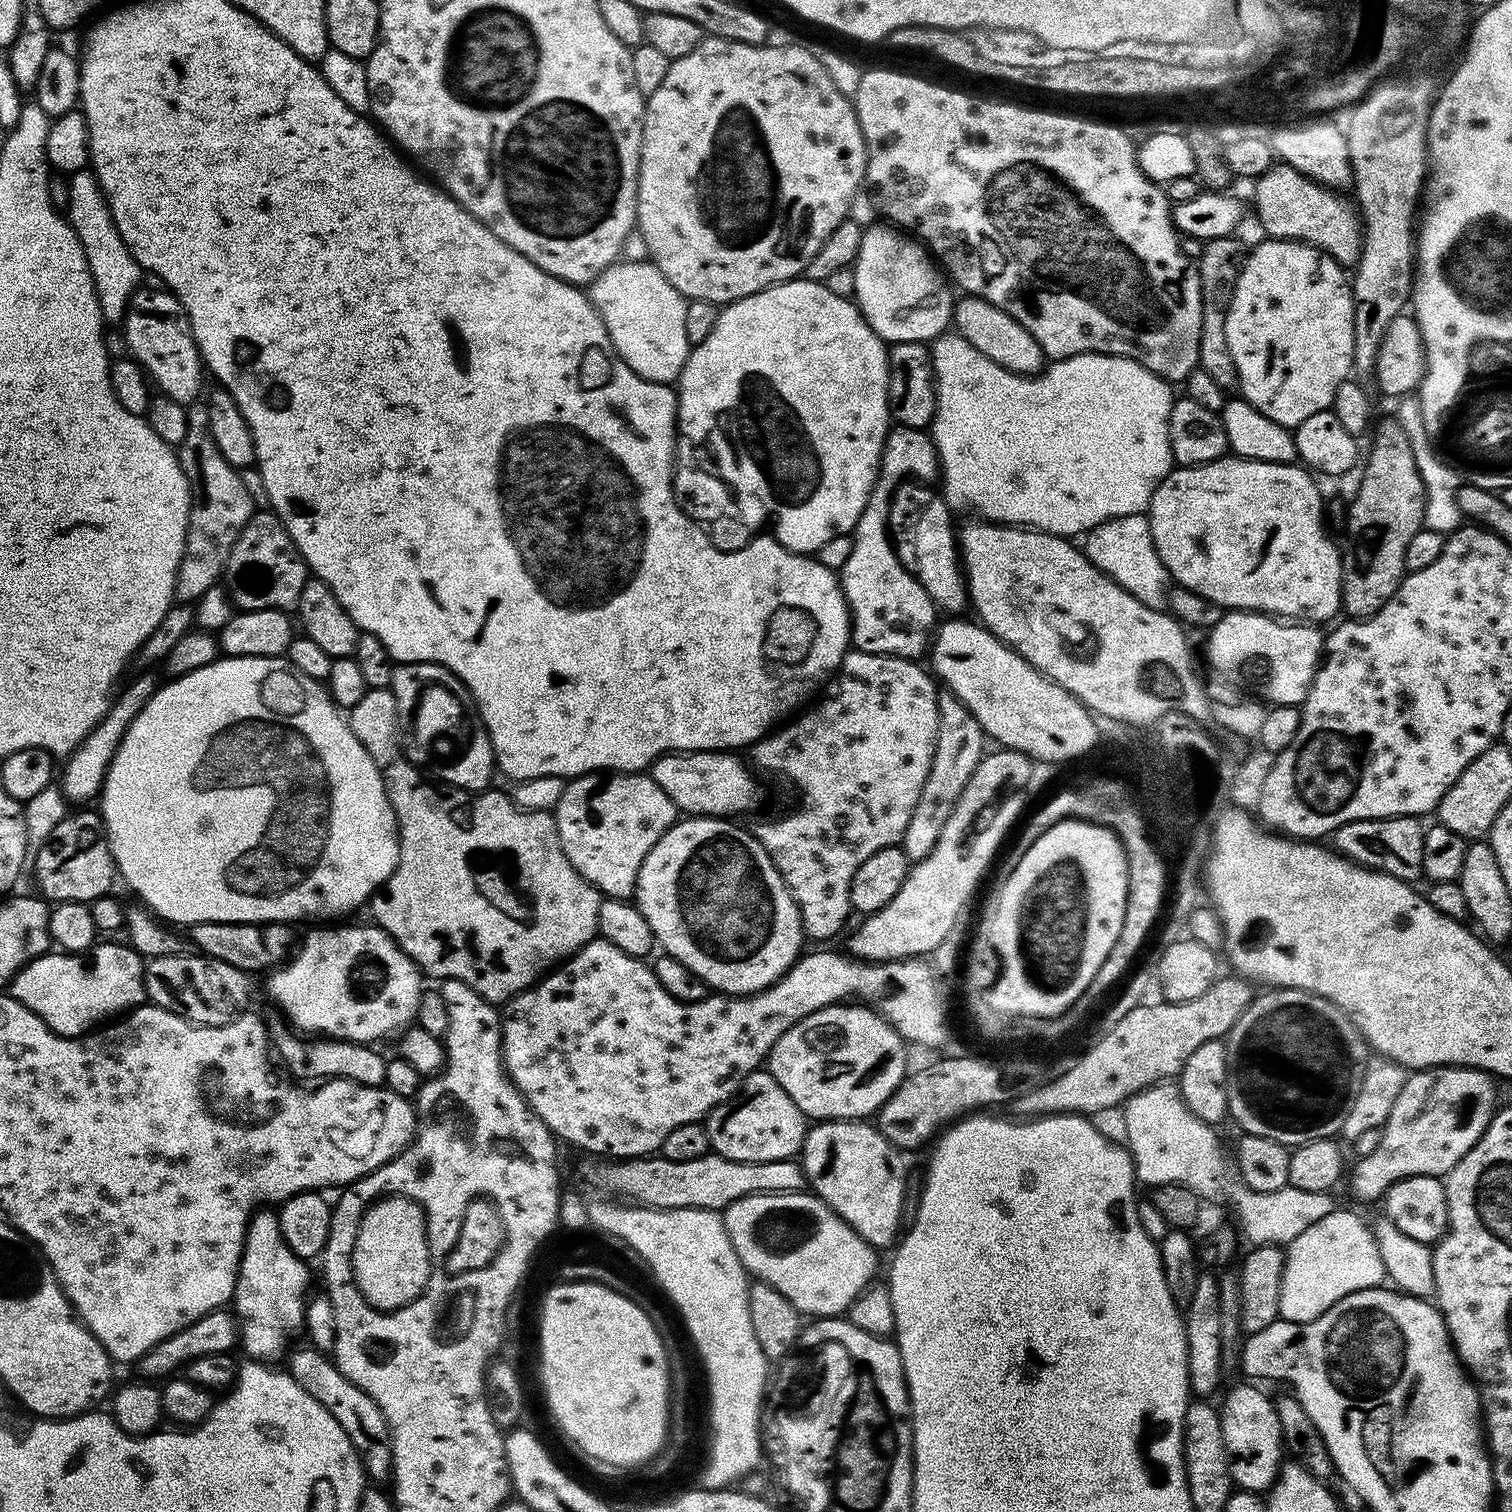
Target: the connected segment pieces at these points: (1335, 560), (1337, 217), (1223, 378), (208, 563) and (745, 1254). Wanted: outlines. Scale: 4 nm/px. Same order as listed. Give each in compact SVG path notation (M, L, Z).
M1229 454L1222 460L1209 464L1193 464L1191 466L1176 466L1168 477L1155 485L1152 490L1152 500L1146 511L1148 525L1154 538L1154 546L1166 566L1169 577L1179 587L1188 588L1198 593L1202 598L1219 604L1225 610L1247 610L1271 614L1277 618L1295 618L1300 622L1320 622L1328 620L1337 611L1341 611L1340 595L1342 594L1342 559L1341 549L1336 549L1334 541L1328 537L1324 529L1324 500L1320 497L1320 488L1315 484L1313 473L1299 463L1279 464L1278 462L1262 462L1261 460L1246 460L1235 454Z
M1283 162L1273 163L1261 176L1255 177L1254 184L1252 200L1256 203L1256 216L1271 239L1300 240L1321 248L1341 266L1352 266L1359 261L1362 221L1357 209L1351 203L1348 205L1339 191L1306 178Z
M1239 235L1223 236L1207 241L1200 252L1200 289L1202 290L1202 338L1198 338L1198 354L1202 370L1226 394L1232 394L1240 387L1238 370L1234 366L1234 357L1230 355L1230 346L1226 346L1226 314L1234 294L1240 266L1244 262L1246 247Z
M197 402L188 408L188 425L186 426L186 438L178 445L180 465L188 479L188 490L191 496L188 510L188 541L182 554L182 562L178 566L178 578L176 579L176 600L180 602L196 602L206 594L206 590L217 587L219 576L225 575L228 559L232 553L234 542L254 515L252 508L252 492L248 484L243 480L238 469L222 456L214 438L210 432L210 414L208 404Z
M808 1190L799 1192L760 1192L757 1196L738 1198L723 1209L724 1229L749 1277L774 1286L808 1318L836 1318L847 1313L869 1284L877 1279L877 1249L871 1248L825 1200Z

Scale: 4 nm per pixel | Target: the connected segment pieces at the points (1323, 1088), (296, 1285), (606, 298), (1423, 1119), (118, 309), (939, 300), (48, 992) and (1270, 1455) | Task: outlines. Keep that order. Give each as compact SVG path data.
M1273 987L1265 996L1257 995L1248 1008L1238 1018L1231 1032L1226 1036L1228 1049L1228 1110L1231 1119L1236 1119L1236 1124L1241 1133L1250 1136L1270 1138L1274 1142L1285 1146L1299 1146L1315 1140L1327 1140L1335 1137L1341 1131L1347 1114L1350 1113L1354 1100L1358 1097L1359 1087L1362 1086L1364 1067L1370 1059L1369 1049L1360 1032L1349 1020L1348 1015L1337 1004L1331 1004L1326 998L1315 996L1313 992L1304 992L1301 988Z
M257 1210L253 1212L244 1235L244 1253L240 1259L240 1272L236 1276L234 1315L238 1321L238 1344L244 1347L245 1357L256 1362L276 1362L280 1355L289 1351L288 1339L301 1331L304 1322L304 1305L310 1299L308 1292L309 1265L286 1246L280 1229L280 1218L275 1211Z
M633 230L628 235L622 256L623 259L610 265L597 280L592 281L590 299L622 362L626 362L634 374L650 382L671 385L679 381L684 363L688 361L688 300L678 289L670 286L670 282L657 270L655 264L645 262L648 260L646 238L642 238L640 231Z
M1447 1064L1445 1068L1421 1068L1413 1071L1407 1077L1405 1085L1399 1091L1398 1098L1395 1099L1393 1109L1390 1110L1389 1117L1386 1118L1383 1127L1380 1128L1380 1141L1378 1146L1368 1156L1361 1156L1355 1162L1356 1166L1351 1167L1350 1175L1347 1177L1348 1184L1352 1187L1352 1192L1360 1200L1365 1200L1366 1203L1372 1204L1383 1201L1384 1195L1390 1190L1390 1186L1394 1186L1399 1180L1405 1180L1411 1176L1434 1176L1437 1178L1447 1177L1448 1172L1457 1162L1465 1156L1470 1149L1482 1138L1482 1134L1492 1125L1492 1117L1498 1111L1498 1103L1496 1104L1496 1084L1497 1081L1493 1079L1489 1073L1478 1070L1477 1068L1466 1068L1459 1064Z
M85 170L71 173L68 189L70 202L66 209L66 219L72 225L74 234L78 234L78 242L82 242L88 269L94 278L98 306L109 325L119 325L128 312L128 303L131 302L132 295L141 287L141 266L130 254L126 242L122 242L122 234L118 234L118 226L114 226L108 199L105 198L100 184L96 181L95 172Z
M879 223L873 228L865 227L862 234L862 246L858 250L854 265L856 287L854 303L874 330L874 334L878 334L881 340L889 345L902 342L931 342L937 336L944 335L946 329L953 323L953 289L925 245L895 226Z
M124 942L97 943L89 956L52 950L18 970L10 985L10 995L38 1014L56 1035L79 1038L97 1027L96 1020L119 1017L145 1003L144 965L141 955Z
M1244 1383L1246 1384L1236 1384L1228 1393L1223 1393L1224 1405L1221 1403L1218 1408L1222 1438L1226 1442L1233 1485L1246 1492L1264 1494L1275 1484L1281 1463L1285 1459L1284 1435L1273 1397L1268 1397L1262 1389L1255 1388L1260 1387L1255 1383Z

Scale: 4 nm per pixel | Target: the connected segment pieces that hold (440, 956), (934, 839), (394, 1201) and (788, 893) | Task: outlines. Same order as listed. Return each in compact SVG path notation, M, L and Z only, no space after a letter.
M369 688L368 692L347 713L346 719L354 738L370 754L374 766L380 772L384 783L384 789L388 795L390 806L396 815L396 827L400 833L400 857L396 868L390 874L390 878L384 881L370 897L373 906L373 918L375 923L392 941L397 944L403 952L416 963L421 973L437 976L437 981L460 980L466 986L473 988L483 1000L493 1002L507 1002L520 992L531 988L549 970L555 969L561 962L573 957L585 944L591 942L598 932L598 910L600 909L601 893L590 882L586 882L570 866L570 858L560 845L558 830L556 829L556 817L551 811L530 812L526 808L519 808L515 800L507 791L492 792L484 790L475 797L472 809L468 812L469 793L463 788L451 786L441 787L441 792L423 776L421 769L411 763L405 755L405 749L400 744L400 728L396 723L401 723L401 716L398 714L398 706L394 702L394 694L391 688Z
M941 691L938 695L938 738L930 774L926 774L926 786L922 786L918 806L914 806L914 814L910 814L910 826L906 826L906 834L902 841L902 847L909 861L925 860L930 854L930 850L934 850L934 846L938 842L938 834L942 834L942 826L946 826L946 818L950 818L966 782L970 782L974 770L986 755L984 743L986 743L986 737L978 718L974 718L974 714L970 714L968 707L953 692Z
M392 1194L364 1212L349 1260L356 1285L369 1307L392 1313L420 1295L432 1273L428 1238L425 1211L411 1198Z
M698 816L684 818L673 824L670 831L662 834L662 838L654 846L654 850L650 850L650 854L646 854L646 862L642 862L642 870L638 874L634 893L634 903L646 918L646 922L650 922L650 930L656 935L657 945L667 955L682 962L682 966L686 966L686 970L690 970L695 976L702 978L702 982L706 982L709 989L725 996L751 996L753 992L761 992L764 988L770 987L776 980L781 980L792 969L792 965L800 959L802 955L800 947L806 944L804 927L796 899L793 898L792 891L786 886L782 874L778 874L774 862L770 862L766 850L758 843L751 831L747 827L739 828L736 822L728 818Z

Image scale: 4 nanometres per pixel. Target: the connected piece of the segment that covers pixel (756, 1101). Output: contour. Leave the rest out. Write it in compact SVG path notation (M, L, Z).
M767 1070L751 1072L744 1079L735 1099L727 1104L719 1104L706 1117L706 1127L712 1143L711 1151L715 1155L725 1156L738 1162L774 1162L775 1160L793 1159L803 1149L804 1135L809 1129L804 1112L798 1110L798 1106L794 1106L794 1098L790 1098L790 1094L786 1094L786 1090L778 1086L772 1073Z

